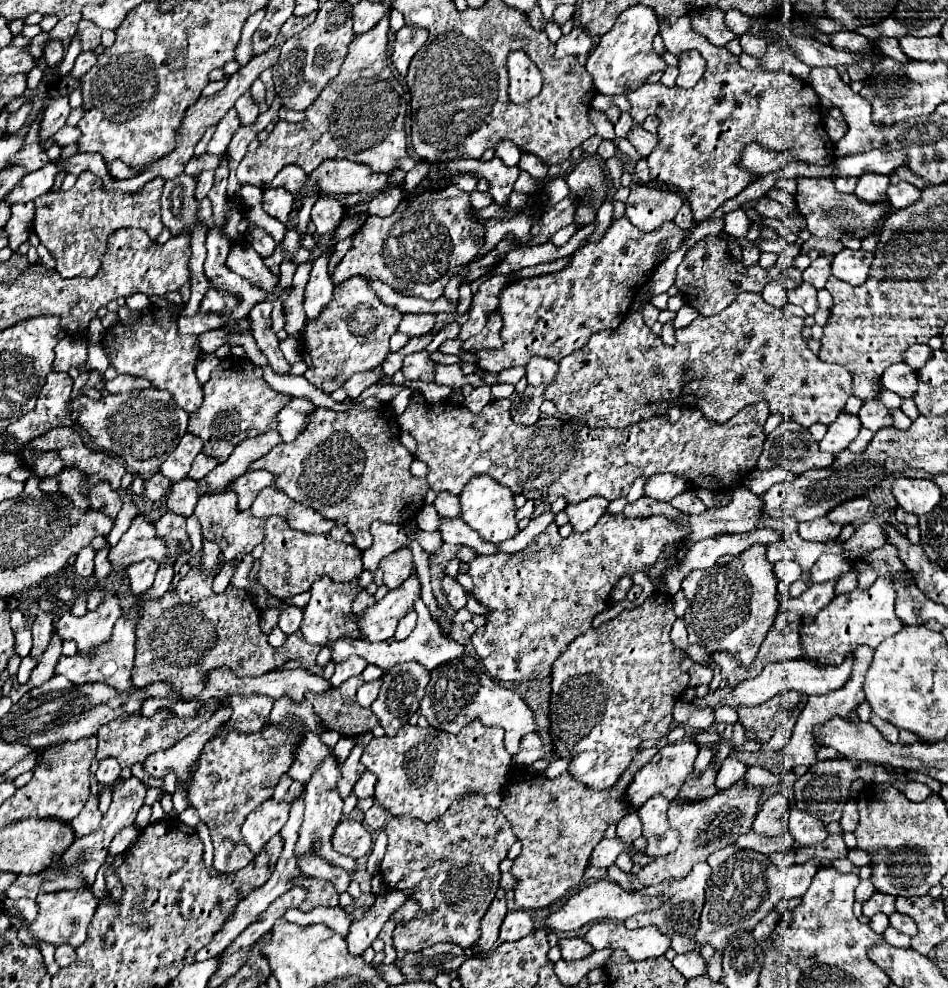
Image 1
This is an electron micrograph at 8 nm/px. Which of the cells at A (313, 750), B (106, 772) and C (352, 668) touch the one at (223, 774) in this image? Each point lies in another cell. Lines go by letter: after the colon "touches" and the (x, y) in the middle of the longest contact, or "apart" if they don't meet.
A: touches (294, 751)
B: apart
C: apart

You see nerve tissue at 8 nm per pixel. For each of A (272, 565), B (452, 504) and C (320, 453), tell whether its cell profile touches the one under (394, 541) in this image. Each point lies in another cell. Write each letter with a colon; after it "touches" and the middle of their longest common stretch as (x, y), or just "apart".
A: touches (362, 560)
B: apart
C: touches (371, 533)

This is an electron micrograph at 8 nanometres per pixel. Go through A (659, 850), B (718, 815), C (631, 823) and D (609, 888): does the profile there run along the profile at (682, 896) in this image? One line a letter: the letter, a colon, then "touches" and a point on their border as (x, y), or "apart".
A: apart
B: touches (676, 879)
C: apart
D: touches (646, 910)

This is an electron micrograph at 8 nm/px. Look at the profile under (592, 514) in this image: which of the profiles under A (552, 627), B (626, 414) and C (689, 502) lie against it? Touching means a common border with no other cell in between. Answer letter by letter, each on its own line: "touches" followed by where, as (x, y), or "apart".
A: touches (591, 527)
B: apart
C: apart

